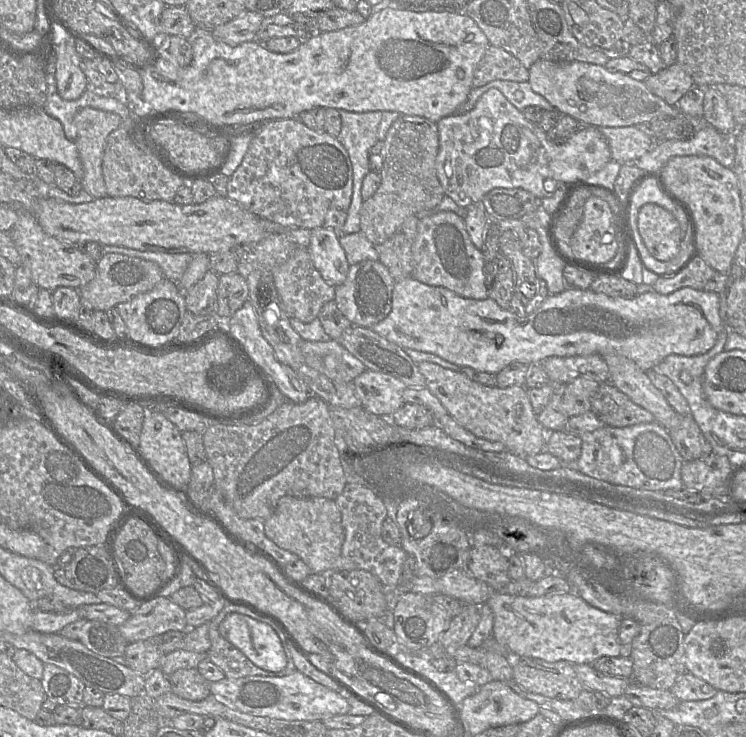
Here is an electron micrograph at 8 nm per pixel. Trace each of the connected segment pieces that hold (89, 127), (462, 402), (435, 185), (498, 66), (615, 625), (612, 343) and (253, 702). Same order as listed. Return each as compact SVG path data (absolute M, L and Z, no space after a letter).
M84 107L73 118L75 144L83 166L82 190L97 198L109 197L102 174L107 136L119 127L121 117L113 112Z
M427 361L420 362L417 366L425 377L426 387L439 399L448 414L474 435L501 442L507 450L523 457L545 450L548 433L532 408L526 387L486 386L471 380L463 372Z
M402 115L391 125L383 143L381 183L360 209L360 231L373 245L385 242L409 216L432 209L442 201L445 193L435 166L438 150L437 123L416 115Z
M490 45L477 64L472 87L479 88L494 80L529 81L529 71L511 53Z
M574 592L540 597L494 593L486 603L494 615L492 637L519 657L591 665L603 656L620 656L617 634L623 617L589 605Z
M408 277L395 282L392 291L392 305L390 313L380 322L371 327L372 331L386 338L388 341L399 345L402 348L435 354L442 359L459 366L471 367L477 371L497 374L512 362L527 362L532 364L542 363L546 358L552 356L577 356L591 354L617 354L632 360L640 369L648 371L662 362L669 355L697 356L707 353L716 343L719 334L726 328L725 322L719 314L720 296L713 291L696 290L684 287L673 293L663 295L655 292L652 286L637 285L639 294L633 298L611 297L603 293L593 292L591 289L578 289L568 286L566 290L556 295L549 295L544 302L531 314L526 317L519 317L510 309L501 308L498 303L488 297L483 300L464 298L455 292L440 286L424 284L413 277Z
M299 671L283 677L246 676L224 678L210 683L210 692L232 707L255 716L288 721L322 721L349 712L349 703L341 691L333 691Z

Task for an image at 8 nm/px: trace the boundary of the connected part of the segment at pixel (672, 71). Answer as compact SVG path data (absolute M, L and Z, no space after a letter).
M677 62L650 75L644 83L654 95L671 106L695 86L691 76Z

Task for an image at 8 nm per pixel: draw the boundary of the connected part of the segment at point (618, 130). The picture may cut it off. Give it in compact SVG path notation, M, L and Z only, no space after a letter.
M642 126L598 127L607 140L612 160L623 164L635 164L654 146L654 139Z

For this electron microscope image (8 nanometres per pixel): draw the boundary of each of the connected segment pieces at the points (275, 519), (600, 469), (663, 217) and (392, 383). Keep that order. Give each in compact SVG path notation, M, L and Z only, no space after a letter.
M283 496L272 515L264 520L264 532L278 547L296 554L311 573L329 574L336 571L336 560L341 555L345 533L341 512L334 500Z
M654 421L627 427L603 427L581 436L581 455L574 463L580 472L606 482L651 491L681 491L685 487L681 469L685 462L669 431Z
M655 203L641 207L637 226L649 253L659 261L676 257L682 241L682 230L677 219Z
M366 369L352 381L352 385L362 407L377 416L389 418L404 404L403 392L407 386L391 375Z

